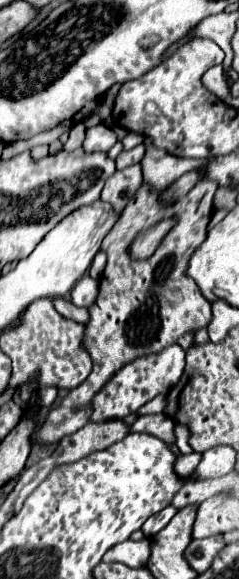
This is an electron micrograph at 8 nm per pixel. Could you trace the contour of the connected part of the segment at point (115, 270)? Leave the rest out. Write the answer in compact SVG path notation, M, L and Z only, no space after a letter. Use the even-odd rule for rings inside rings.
M203 178L195 184L185 196L175 202L163 204L159 200L161 192L151 188L147 182L135 192L135 196L125 206L119 222L103 240L103 250L107 254L105 270L99 278L99 294L95 304L89 308L91 320L85 326L85 348L93 360L93 370L83 384L71 390L59 408L51 410L47 420L41 424L37 438L43 444L55 444L63 436L69 436L87 424L87 414L79 410L79 414L71 414L75 406L87 406L95 396L95 390L123 366L123 362L131 362L143 354L153 354L177 342L181 334L187 330L199 330L211 320L211 304L203 298L193 278L187 276L189 258L207 238L207 224L213 216L213 194L217 190L215 180ZM163 218L177 218L177 226L167 234L161 242L157 254L153 254L147 262L135 262L129 258L127 250L143 230L155 226Z

